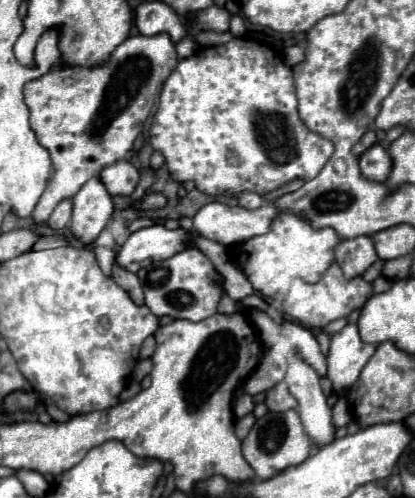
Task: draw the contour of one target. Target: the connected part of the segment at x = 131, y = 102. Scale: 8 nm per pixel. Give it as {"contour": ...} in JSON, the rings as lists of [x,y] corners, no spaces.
{"contour":[[[138,34],[124,40],[106,66],[52,68],[42,78],[24,86],[30,126],[36,140],[48,150],[54,166],[54,176],[32,212],[34,224],[46,224],[52,210],[64,198],[72,198],[104,166],[124,160],[154,110],[164,80],[176,64],[176,48],[168,34]]]}

